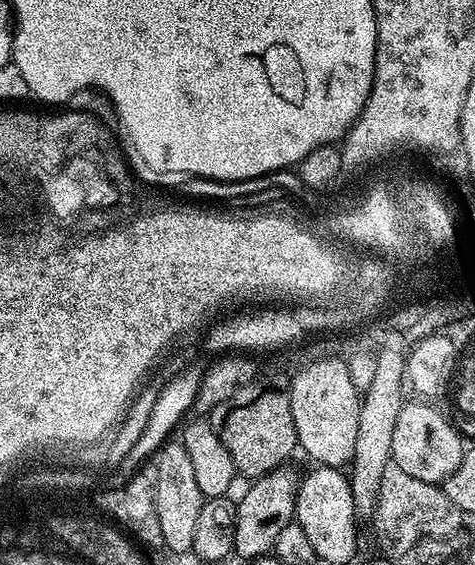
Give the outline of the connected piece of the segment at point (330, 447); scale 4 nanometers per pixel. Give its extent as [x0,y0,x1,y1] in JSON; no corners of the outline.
[288,358,362,467]

